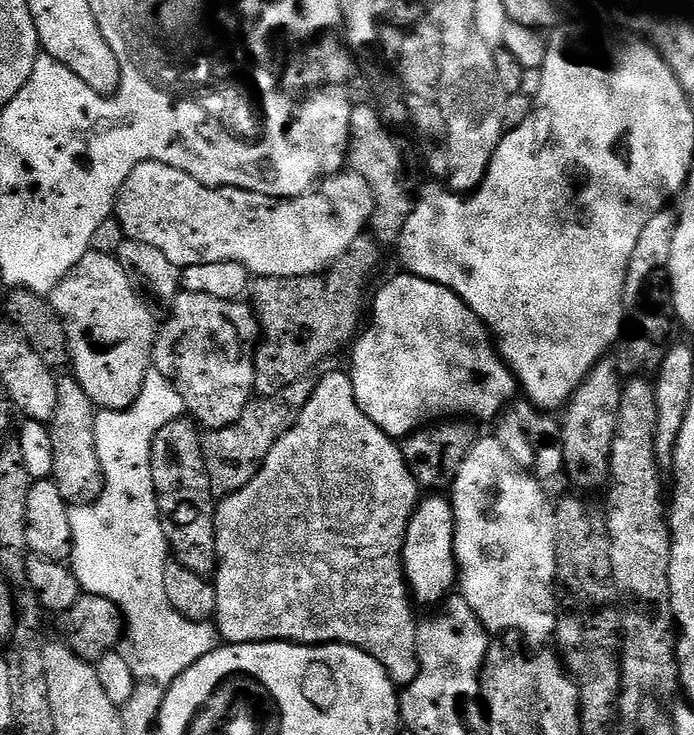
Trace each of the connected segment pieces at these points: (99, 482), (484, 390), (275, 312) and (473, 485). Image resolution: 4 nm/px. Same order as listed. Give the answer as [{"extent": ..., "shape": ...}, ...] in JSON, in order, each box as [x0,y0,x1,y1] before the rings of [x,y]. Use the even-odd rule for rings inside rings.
[{"extent":[48,374,104,505],"shape":[[[71,374],[57,375],[56,389],[58,406],[54,406],[54,414],[48,424],[50,442],[54,446],[54,470],[51,479],[56,481],[58,490],[68,505],[92,504],[104,489],[104,471],[94,438],[94,422],[98,409]]]},{"extent":[350,274,518,438],"shape":[[[411,274],[399,275],[400,276],[394,277],[393,280],[377,294],[376,324],[370,325],[369,328],[367,325],[367,327],[359,333],[358,339],[351,349],[351,352],[353,352],[350,375],[352,385],[354,386],[354,398],[358,402],[362,414],[366,414],[366,418],[370,418],[370,422],[374,422],[387,436],[393,438],[407,438],[411,436],[413,432],[431,425],[433,422],[443,421],[445,418],[471,418],[473,421],[495,421],[500,413],[511,405],[508,403],[515,398],[516,392],[518,396],[518,381],[516,377],[513,376],[511,368],[504,363],[488,329],[485,328],[484,323],[478,319],[475,312],[470,310],[470,306],[458,293],[452,292],[446,286],[436,284],[432,280],[423,280],[420,276],[413,276]]]},{"extent":[250,234,381,397],"shape":[[[365,234],[358,237],[354,246],[333,262],[331,268],[325,268],[316,276],[265,276],[261,288],[251,289],[250,300],[258,317],[259,332],[254,348],[254,392],[257,397],[278,394],[278,390],[286,390],[290,382],[313,375],[323,360],[330,359],[344,347],[347,349],[357,339],[362,328],[360,315],[364,312],[368,279],[380,260],[380,251],[381,245],[371,235]]]},{"extent":[450,438,558,646],"shape":[[[494,438],[477,439],[462,462],[450,489],[456,519],[454,554],[459,595],[470,602],[489,634],[521,632],[532,646],[544,646],[556,635],[558,589],[556,586],[556,510],[531,471],[517,466]]]}]

